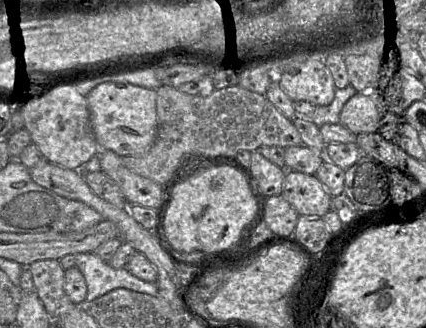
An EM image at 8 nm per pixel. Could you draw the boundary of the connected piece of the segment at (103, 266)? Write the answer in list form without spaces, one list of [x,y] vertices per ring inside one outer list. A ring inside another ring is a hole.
[[[95,253],[75,254],[75,266],[83,274],[87,285],[85,304],[117,288],[156,296],[156,282],[146,282],[132,275],[126,268],[115,269]]]

